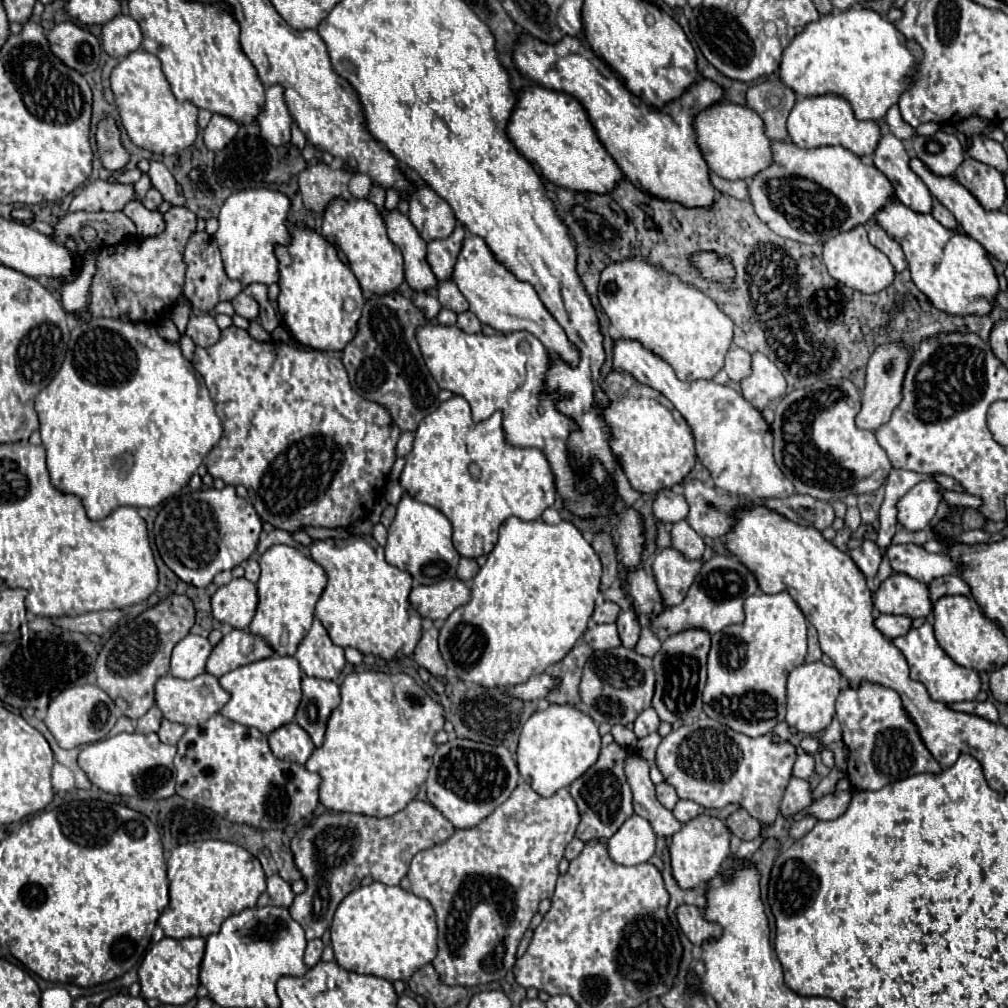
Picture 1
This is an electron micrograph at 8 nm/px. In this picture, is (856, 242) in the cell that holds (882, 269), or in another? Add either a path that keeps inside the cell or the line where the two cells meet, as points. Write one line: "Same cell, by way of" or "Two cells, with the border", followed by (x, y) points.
Same cell, by way of (882, 274), (854, 257)

